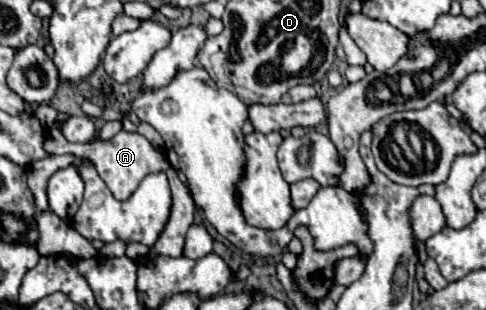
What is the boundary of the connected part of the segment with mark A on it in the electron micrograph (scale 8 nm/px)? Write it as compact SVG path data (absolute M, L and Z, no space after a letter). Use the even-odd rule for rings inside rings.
M52 127L48 129L46 137L44 137L44 149L50 155L72 154L75 157L90 159L98 171L98 175L104 179L104 183L108 185L108 189L112 191L112 195L118 201L126 201L136 187L140 185L140 181L150 175L150 173L158 173L158 171L166 172L170 167L170 163L166 161L165 153L156 151L148 139L144 139L140 133L128 133L128 131L118 131L110 141L94 141L94 143L76 144L68 142L62 133Z

